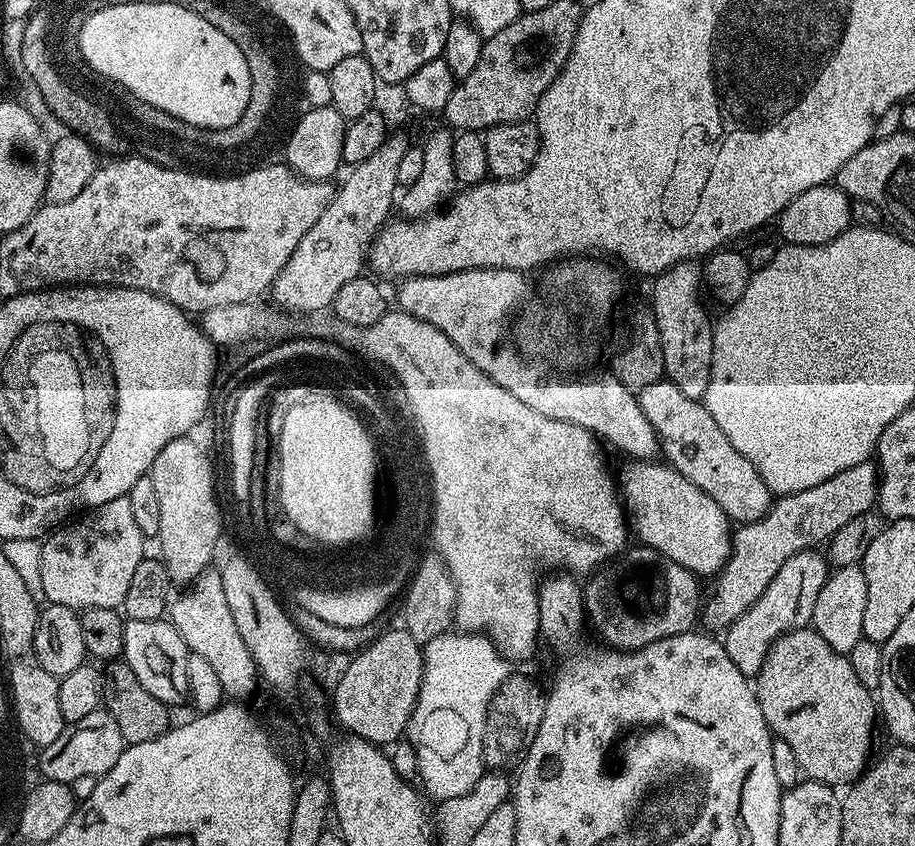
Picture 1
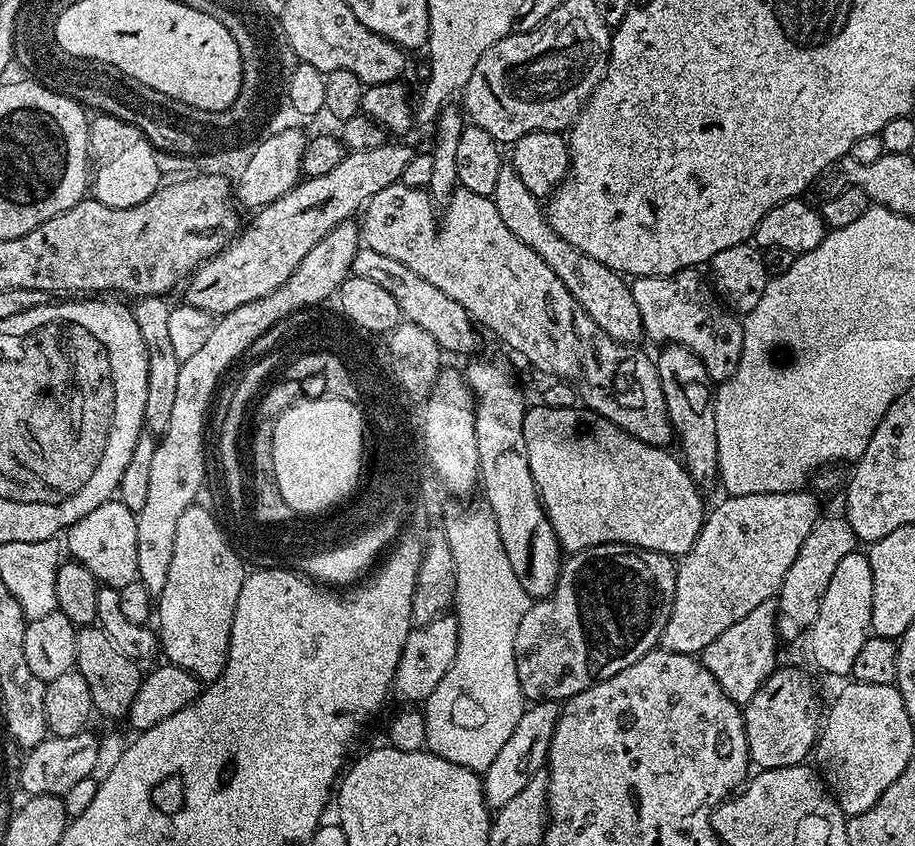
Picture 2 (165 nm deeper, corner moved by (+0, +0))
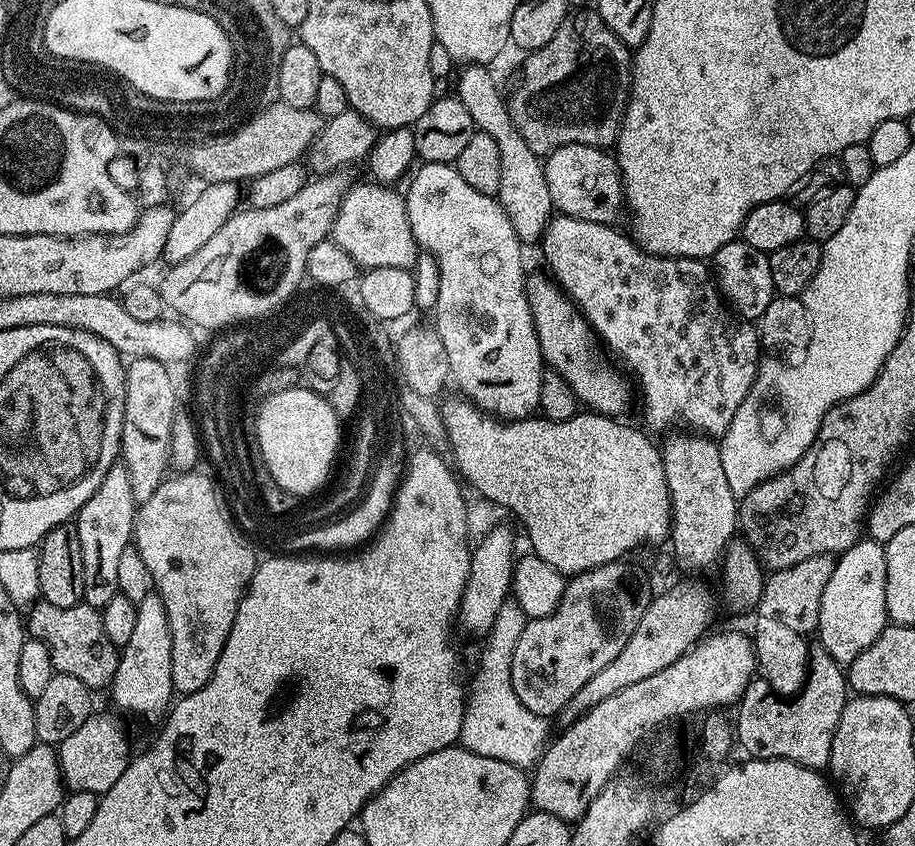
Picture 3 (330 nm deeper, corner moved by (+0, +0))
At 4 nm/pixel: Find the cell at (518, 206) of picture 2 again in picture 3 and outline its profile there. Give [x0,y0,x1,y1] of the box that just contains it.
[455,64,553,245]

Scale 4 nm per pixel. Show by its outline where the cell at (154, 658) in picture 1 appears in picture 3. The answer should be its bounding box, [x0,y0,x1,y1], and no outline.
[74,463,138,610]

